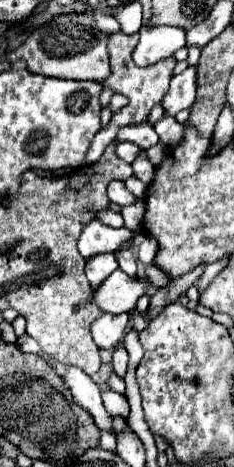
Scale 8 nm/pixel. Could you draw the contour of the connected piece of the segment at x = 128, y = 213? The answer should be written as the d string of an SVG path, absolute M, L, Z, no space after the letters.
M137 200L129 206L123 206L121 208L121 216L125 220L125 228L133 230L133 232L139 232L139 224L143 224L143 200Z

